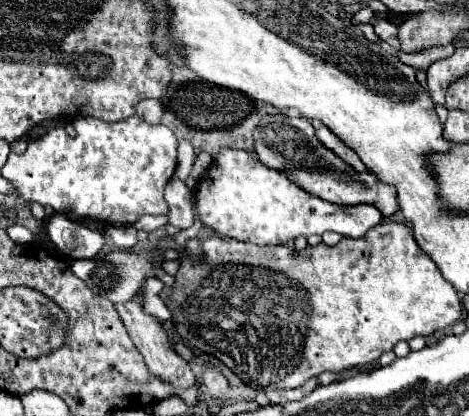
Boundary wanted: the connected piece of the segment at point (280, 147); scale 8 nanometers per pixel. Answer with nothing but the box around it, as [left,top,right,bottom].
[255,115,399,217]

